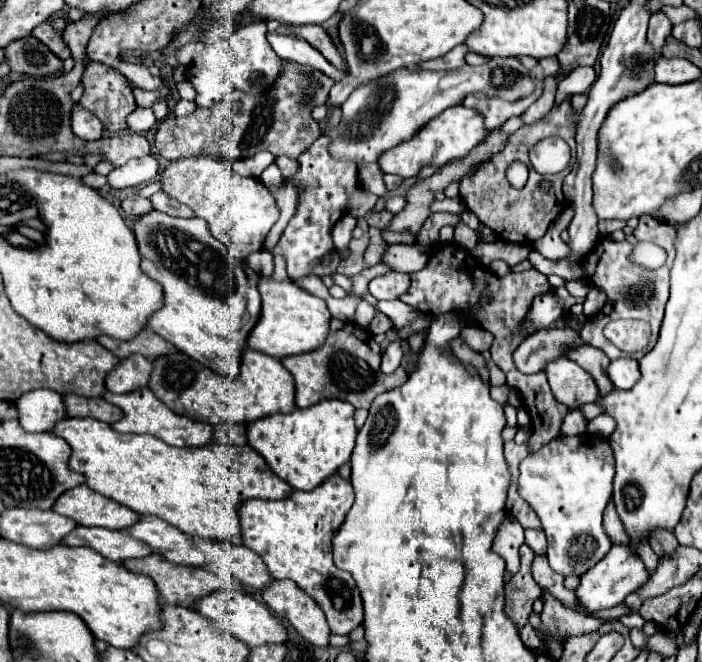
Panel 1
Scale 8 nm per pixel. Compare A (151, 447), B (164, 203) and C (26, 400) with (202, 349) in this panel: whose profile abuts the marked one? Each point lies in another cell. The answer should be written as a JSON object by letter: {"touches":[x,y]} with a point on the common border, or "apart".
{"A":"apart","B":{"touches":[170,214]},"C":"apart"}

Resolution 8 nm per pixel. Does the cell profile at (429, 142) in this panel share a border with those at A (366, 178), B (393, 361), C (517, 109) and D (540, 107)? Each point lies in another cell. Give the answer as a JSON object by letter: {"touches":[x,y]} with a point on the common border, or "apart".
{"A":{"touches":[380,168]},"B":"apart","C":{"touches":[477,112]},"D":"apart"}

